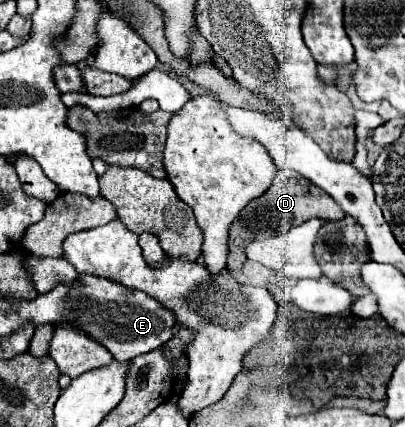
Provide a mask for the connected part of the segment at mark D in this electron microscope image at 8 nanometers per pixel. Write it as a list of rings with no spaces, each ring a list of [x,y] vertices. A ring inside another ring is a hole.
[[[277,172],[277,178],[273,180],[271,188],[259,196],[257,200],[249,202],[249,206],[245,206],[245,210],[241,210],[237,222],[233,222],[231,232],[229,232],[229,262],[227,262],[227,270],[241,270],[243,264],[247,262],[245,256],[245,246],[253,240],[263,240],[269,236],[275,236],[279,232],[285,232],[289,226],[299,226],[311,218],[321,218],[321,220],[341,220],[345,216],[345,212],[339,208],[339,204],[329,198],[329,194],[325,194],[323,190],[317,190],[315,186],[311,186],[309,180],[301,178],[295,172]]]

